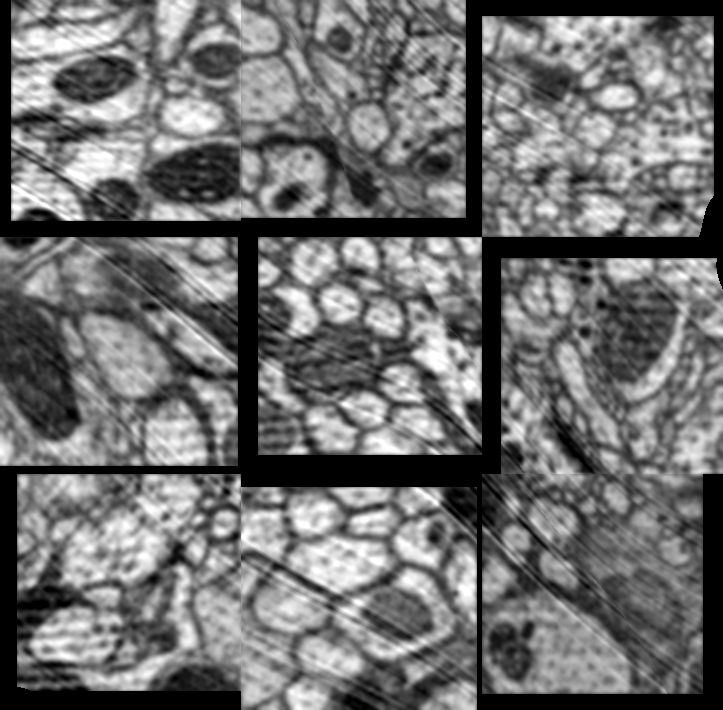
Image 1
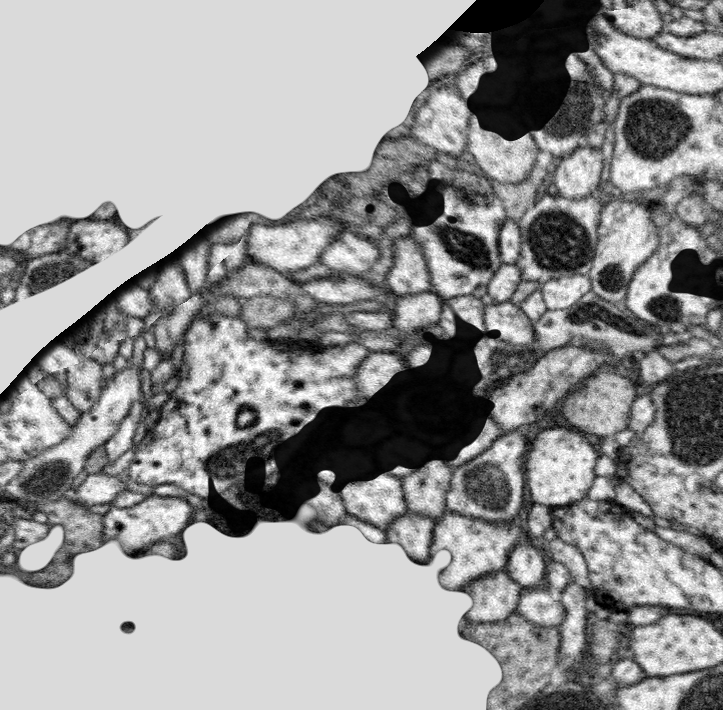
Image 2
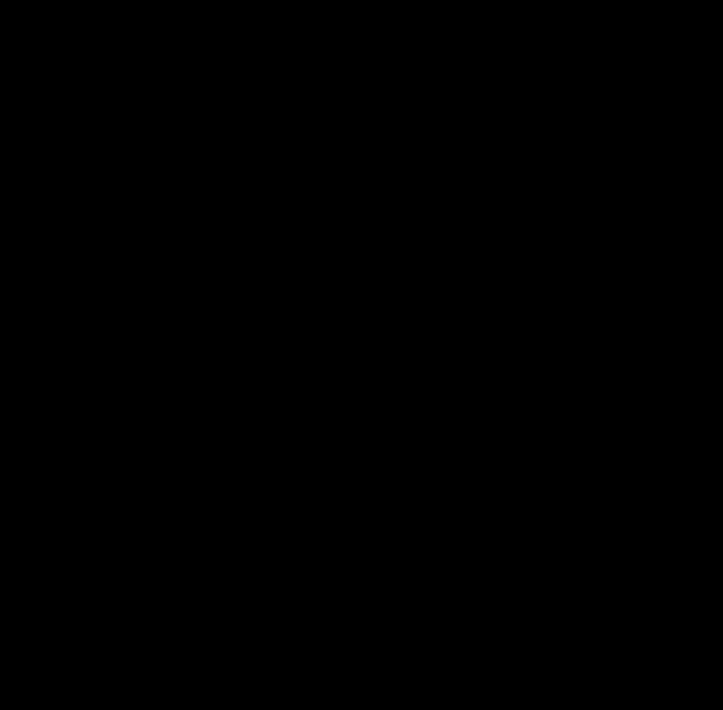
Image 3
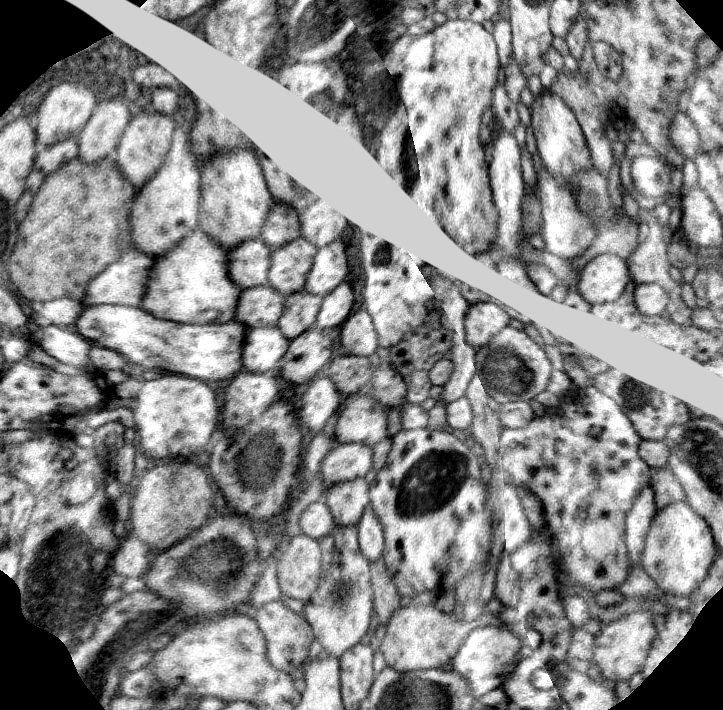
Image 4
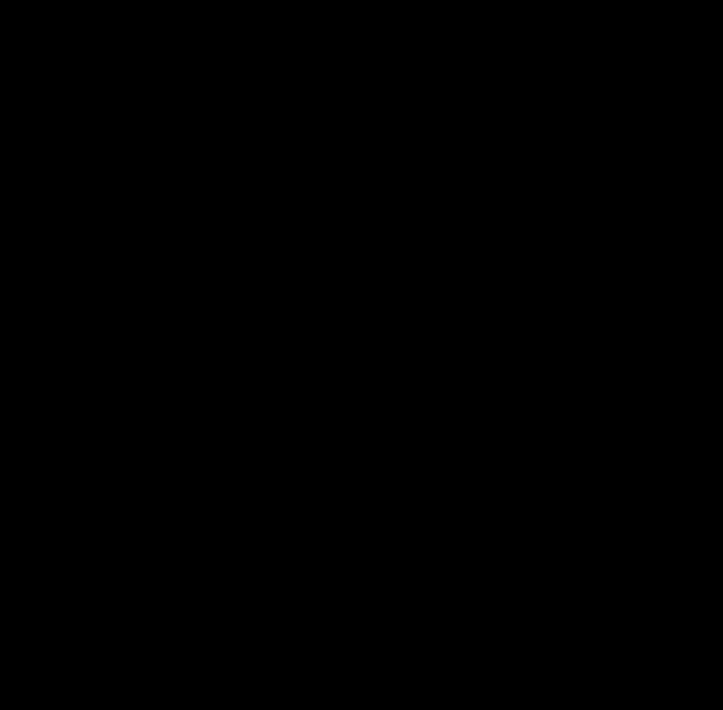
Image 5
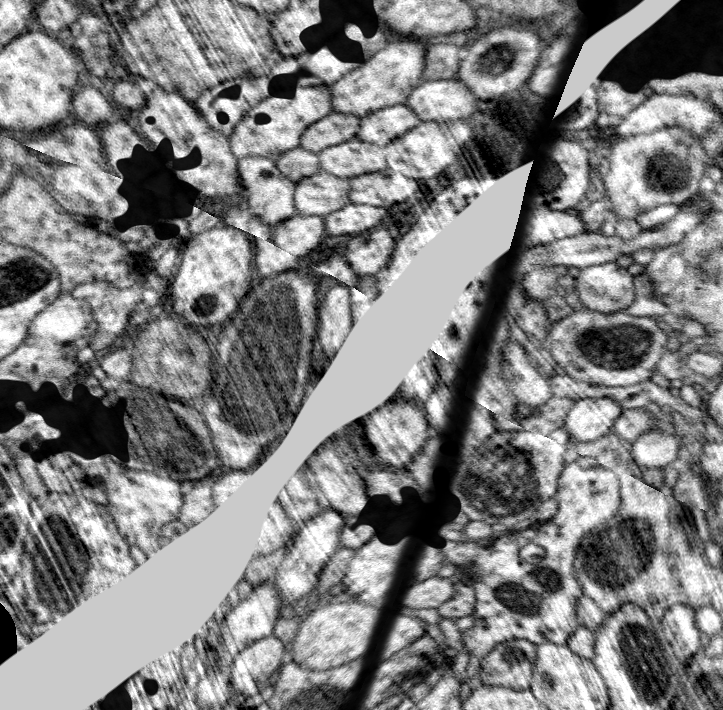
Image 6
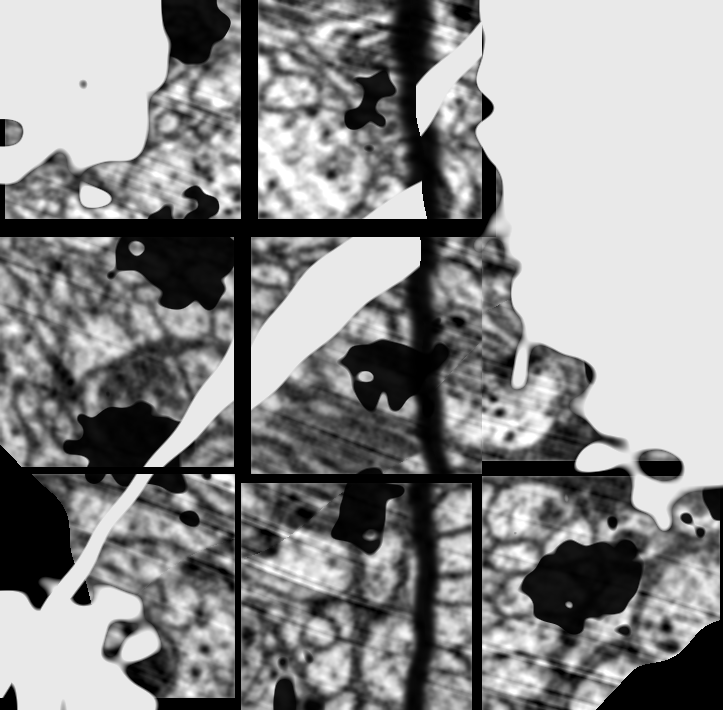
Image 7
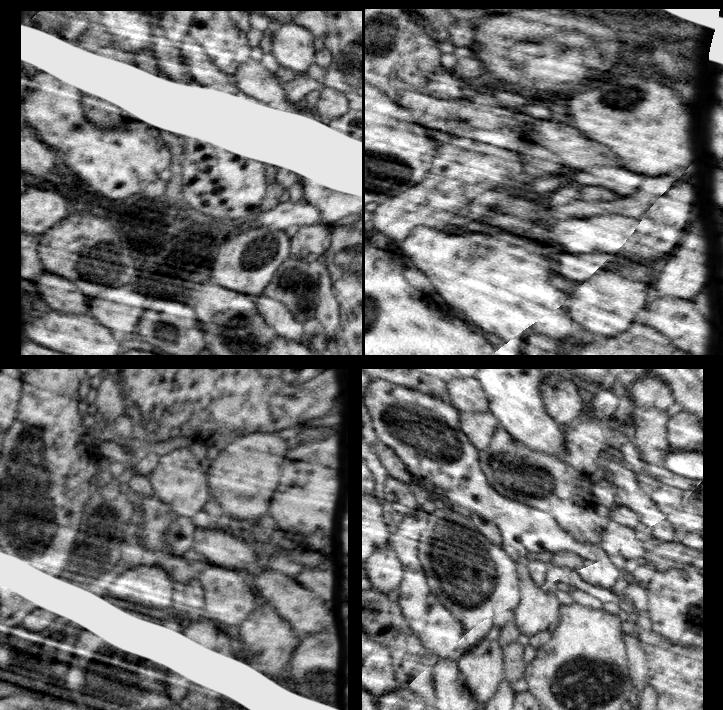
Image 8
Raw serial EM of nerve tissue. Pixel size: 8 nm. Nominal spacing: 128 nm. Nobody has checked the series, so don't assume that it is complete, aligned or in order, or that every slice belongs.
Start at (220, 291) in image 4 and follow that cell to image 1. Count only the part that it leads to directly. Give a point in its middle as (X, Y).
(248, 529)

